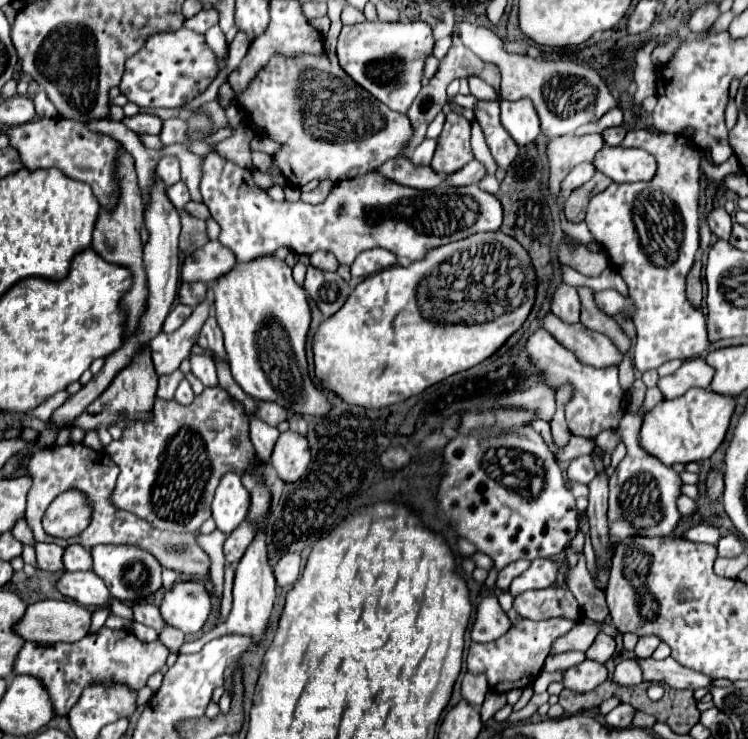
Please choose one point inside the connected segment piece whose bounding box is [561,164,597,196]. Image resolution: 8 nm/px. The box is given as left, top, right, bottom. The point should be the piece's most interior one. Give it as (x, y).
(580, 174)

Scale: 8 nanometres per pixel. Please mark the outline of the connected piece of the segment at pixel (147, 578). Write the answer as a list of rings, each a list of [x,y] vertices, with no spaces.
[[[119,544],[119,546],[97,546],[91,548],[93,556],[93,572],[107,584],[113,598],[125,602],[125,600],[141,600],[161,588],[161,564],[157,564],[157,558],[137,546],[131,544]]]

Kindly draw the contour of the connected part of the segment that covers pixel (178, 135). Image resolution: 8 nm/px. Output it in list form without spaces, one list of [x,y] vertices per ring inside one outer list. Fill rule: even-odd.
[[[169,118],[163,122],[163,128],[161,128],[161,142],[163,146],[171,146],[171,144],[177,144],[177,142],[185,142],[185,122],[179,120],[179,118]]]

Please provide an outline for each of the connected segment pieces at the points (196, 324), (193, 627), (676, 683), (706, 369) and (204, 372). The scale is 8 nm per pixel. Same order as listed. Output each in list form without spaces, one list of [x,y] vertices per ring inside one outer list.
[[[205,300],[193,310],[189,320],[179,330],[175,330],[173,334],[159,332],[149,342],[157,376],[167,376],[167,374],[175,372],[179,368],[179,364],[189,356],[189,350],[197,342],[199,330],[203,326],[203,322],[207,320],[209,312],[211,312],[211,300]]]
[[[199,580],[177,582],[165,592],[159,610],[167,624],[179,628],[185,634],[195,634],[203,628],[211,612],[209,590]]]
[[[671,656],[665,660],[655,660],[655,658],[643,658],[643,660],[635,658],[635,660],[637,660],[637,664],[641,664],[643,680],[647,680],[647,682],[667,684],[667,686],[675,689],[691,690],[703,688],[703,682],[711,682],[709,676],[683,668]]]
[[[693,358],[681,364],[681,368],[659,380],[659,390],[663,392],[663,396],[667,400],[677,398],[681,394],[685,394],[689,388],[707,388],[711,384],[713,378],[713,368],[707,364],[705,358]]]
[[[191,356],[191,372],[205,384],[205,386],[217,386],[217,372],[213,366],[213,360],[207,356]]]

